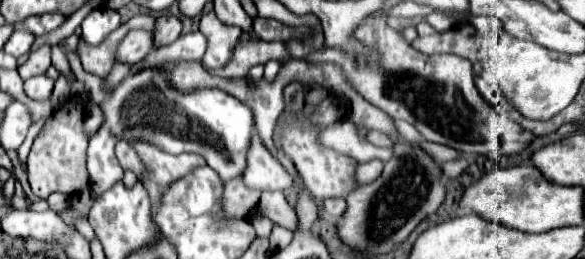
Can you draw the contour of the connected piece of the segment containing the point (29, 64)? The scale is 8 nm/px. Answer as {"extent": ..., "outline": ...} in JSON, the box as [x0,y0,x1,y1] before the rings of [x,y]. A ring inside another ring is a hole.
{"extent":[19,46,51,80],"outline":[[[43,46],[37,52],[33,52],[23,66],[19,66],[19,76],[21,76],[21,80],[27,80],[31,76],[45,74],[49,66],[51,66],[51,48]]]}

